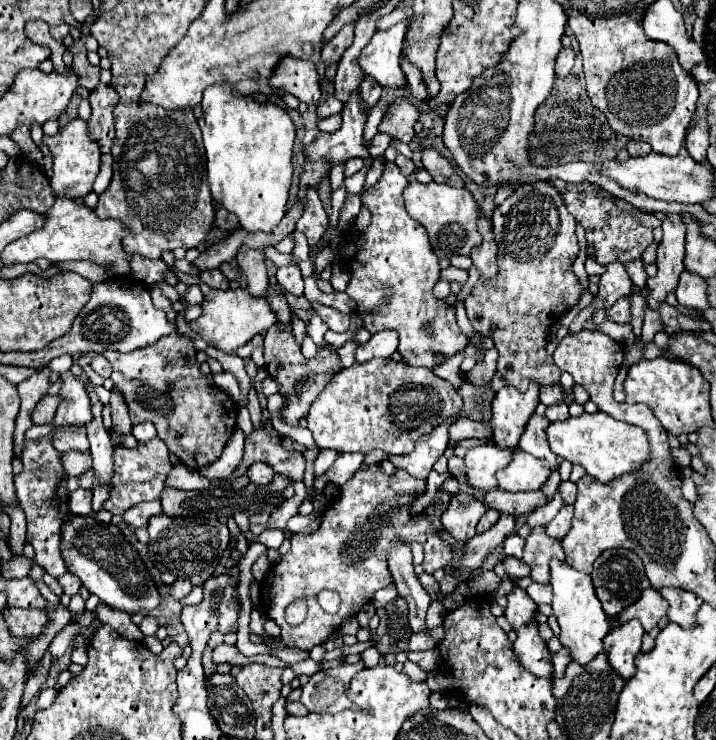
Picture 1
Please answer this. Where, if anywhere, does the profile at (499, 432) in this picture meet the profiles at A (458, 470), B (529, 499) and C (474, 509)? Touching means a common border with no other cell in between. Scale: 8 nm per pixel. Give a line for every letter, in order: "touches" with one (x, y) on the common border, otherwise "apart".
A: apart
B: apart
C: apart

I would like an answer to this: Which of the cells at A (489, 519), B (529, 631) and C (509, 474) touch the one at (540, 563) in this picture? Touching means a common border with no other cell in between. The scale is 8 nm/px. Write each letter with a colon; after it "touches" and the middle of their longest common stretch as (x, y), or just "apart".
A: apart
B: apart
C: apart

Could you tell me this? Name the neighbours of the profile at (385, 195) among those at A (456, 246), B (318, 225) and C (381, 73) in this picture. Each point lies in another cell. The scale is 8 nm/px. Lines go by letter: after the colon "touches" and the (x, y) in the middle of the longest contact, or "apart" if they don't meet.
A: touches (418, 222)
B: apart
C: apart

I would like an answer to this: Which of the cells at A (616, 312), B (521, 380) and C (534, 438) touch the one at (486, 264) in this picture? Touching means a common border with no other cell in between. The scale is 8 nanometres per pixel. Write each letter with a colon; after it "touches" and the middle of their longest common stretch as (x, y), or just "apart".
A: apart
B: touches (496, 254)
C: apart

